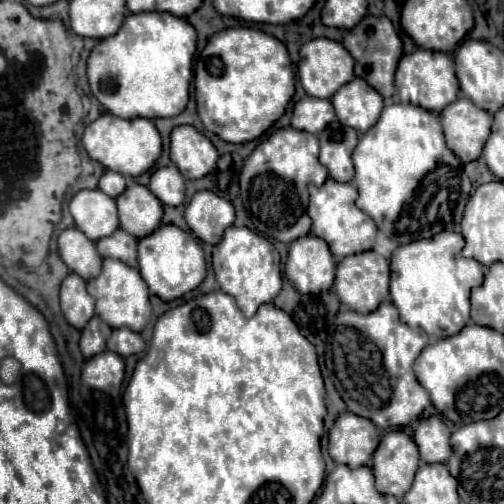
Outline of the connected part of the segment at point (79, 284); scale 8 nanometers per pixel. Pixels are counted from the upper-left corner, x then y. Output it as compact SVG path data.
M68 274L60 288L62 312L70 326L82 330L94 316L94 298L86 290L86 280L78 274Z

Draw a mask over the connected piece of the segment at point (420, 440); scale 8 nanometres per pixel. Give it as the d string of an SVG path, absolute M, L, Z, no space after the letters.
M430 416L416 426L414 442L420 450L420 460L428 464L446 462L452 454L450 430L438 416Z

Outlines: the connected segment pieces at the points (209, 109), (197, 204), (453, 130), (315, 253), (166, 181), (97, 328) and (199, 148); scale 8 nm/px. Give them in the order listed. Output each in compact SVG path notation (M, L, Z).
M226 28L214 34L194 68L194 88L196 88L196 104L198 116L208 132L214 132L224 142L242 144L260 138L284 112L294 96L294 72L286 46L256 28Z
M196 192L186 206L186 224L196 238L218 244L224 230L234 224L234 206L214 192Z
M460 96L442 110L440 122L448 148L464 164L480 158L492 126L492 116L486 110L480 110L474 102Z
M308 234L290 244L284 274L300 294L320 294L330 290L334 270L334 256L322 238Z
M172 164L158 168L152 174L148 190L152 190L152 194L156 194L156 198L166 206L178 206L184 202L184 178Z
M94 316L88 322L88 326L82 330L80 350L82 350L84 358L92 358L106 350L106 336L102 334L102 320L98 316Z
M194 126L174 128L170 140L170 158L184 178L198 180L216 168L218 152L214 144Z

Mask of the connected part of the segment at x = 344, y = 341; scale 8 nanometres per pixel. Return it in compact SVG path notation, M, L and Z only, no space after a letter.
M392 302L380 304L370 314L340 312L334 324L334 372L346 388L348 398L360 404L358 414L370 418L382 430L412 426L430 404L428 392L418 384L412 370L420 350L430 342L428 334L400 322Z

